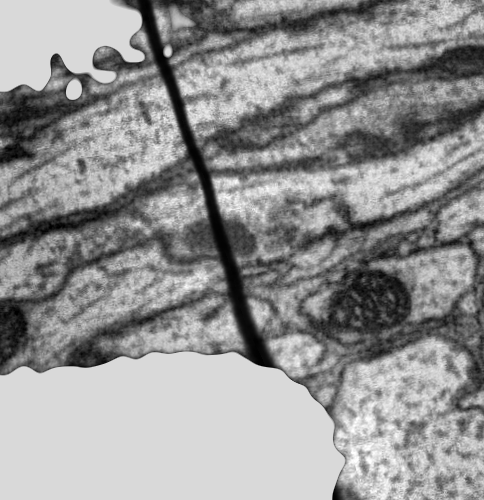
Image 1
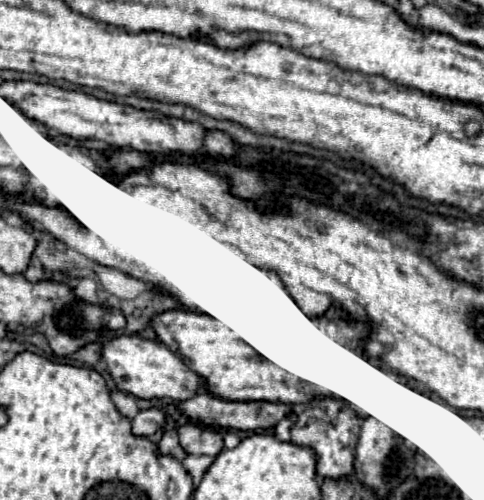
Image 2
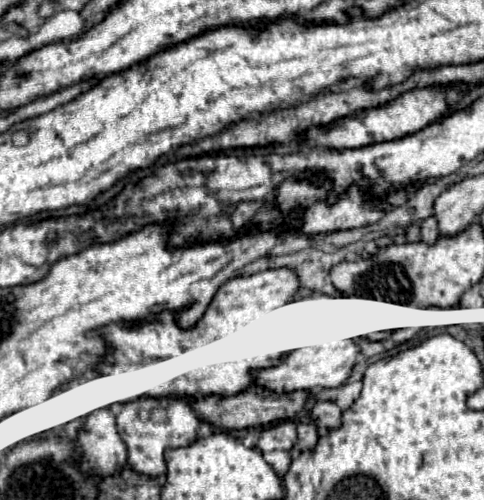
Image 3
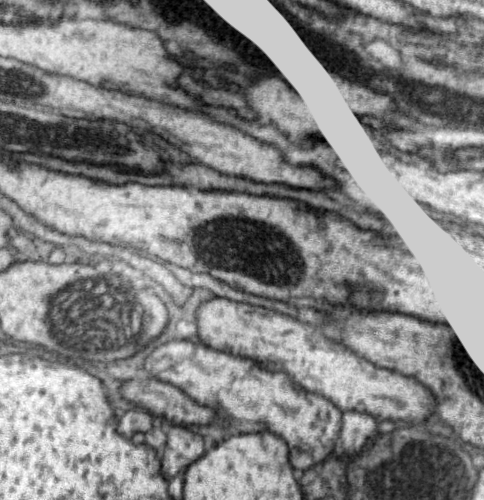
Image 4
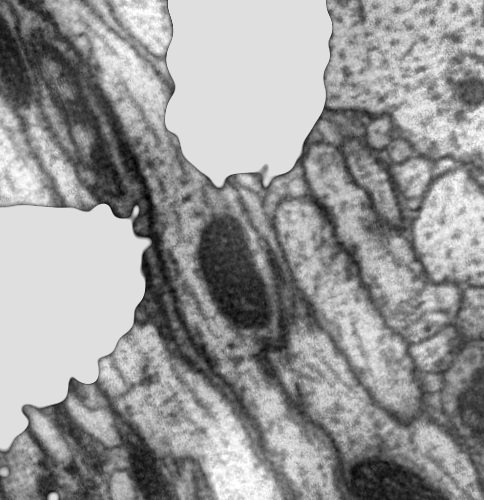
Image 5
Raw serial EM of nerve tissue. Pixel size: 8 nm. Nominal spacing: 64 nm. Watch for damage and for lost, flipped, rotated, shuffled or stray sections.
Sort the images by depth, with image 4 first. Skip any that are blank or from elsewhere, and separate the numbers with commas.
4, 5, 1, 3, 2

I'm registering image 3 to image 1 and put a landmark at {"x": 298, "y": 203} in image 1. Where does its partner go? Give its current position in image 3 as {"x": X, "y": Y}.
{"x": 310, "y": 183}

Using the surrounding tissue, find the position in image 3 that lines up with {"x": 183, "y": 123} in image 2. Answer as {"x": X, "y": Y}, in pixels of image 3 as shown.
{"x": 307, "y": 125}

